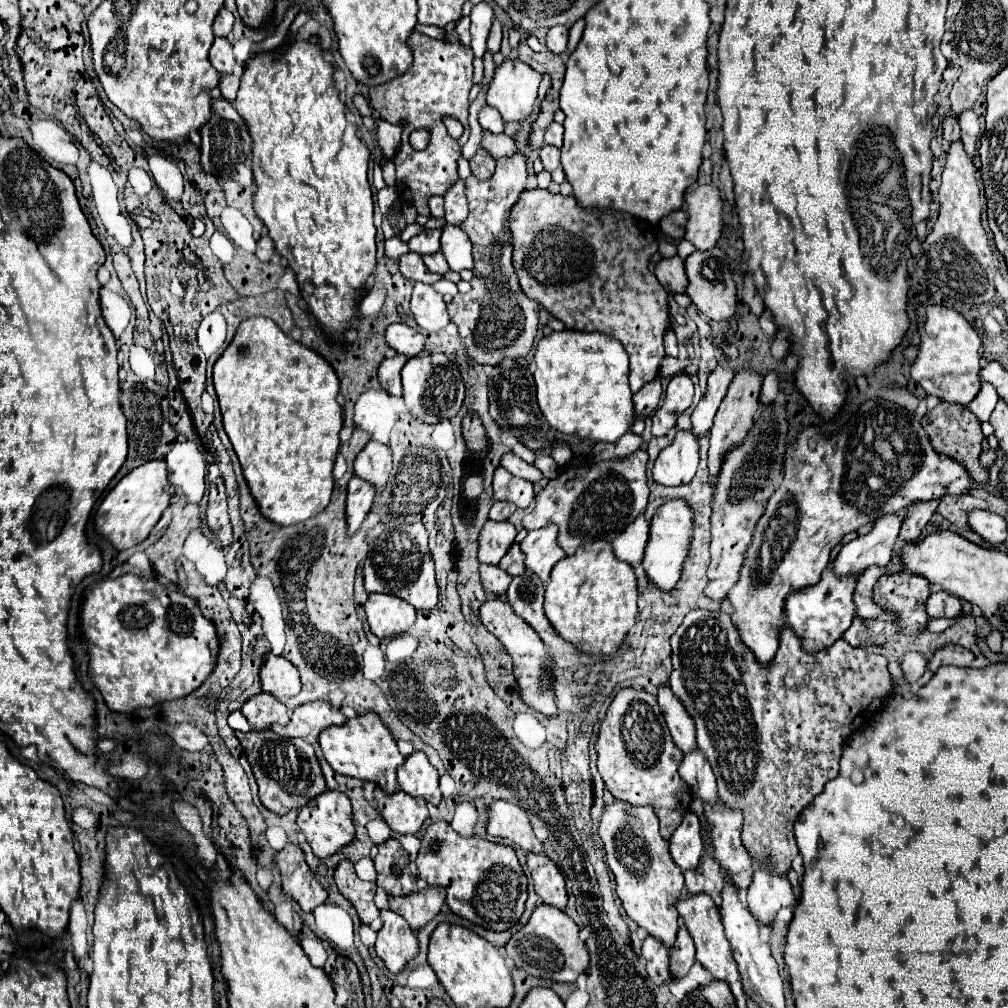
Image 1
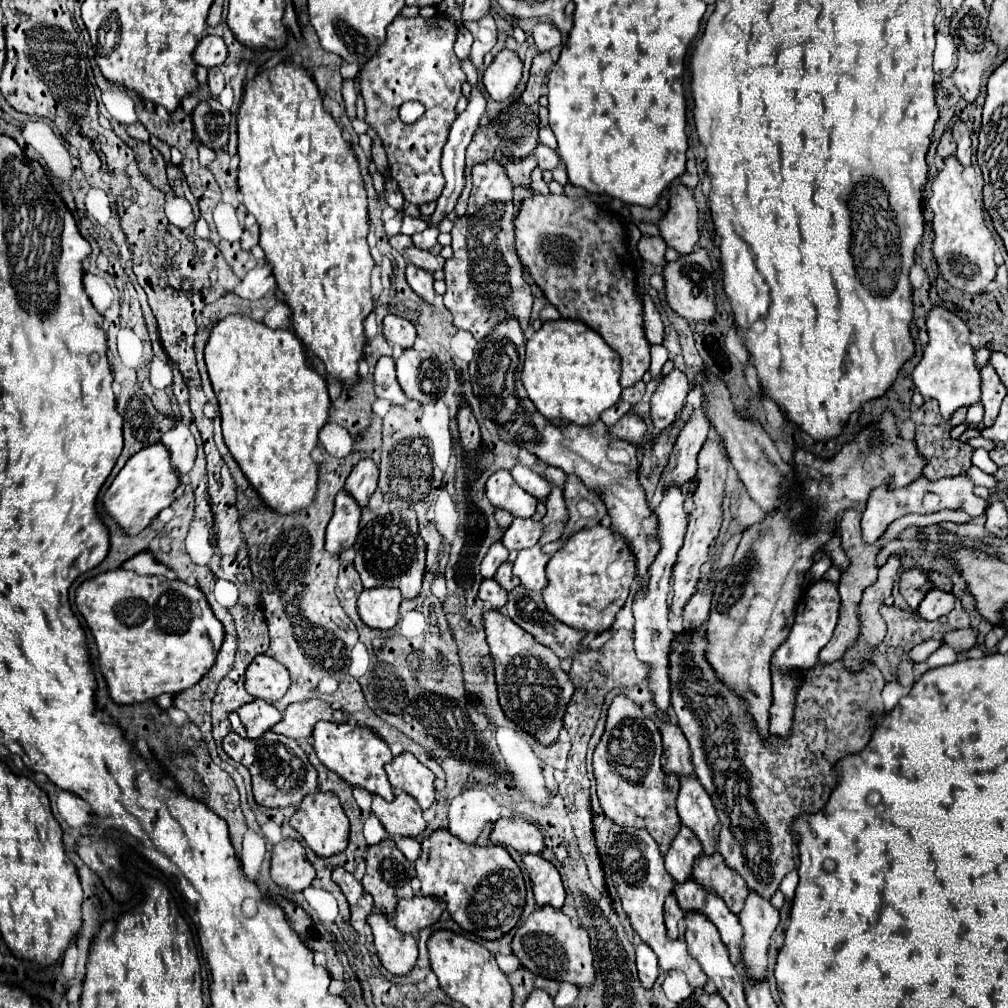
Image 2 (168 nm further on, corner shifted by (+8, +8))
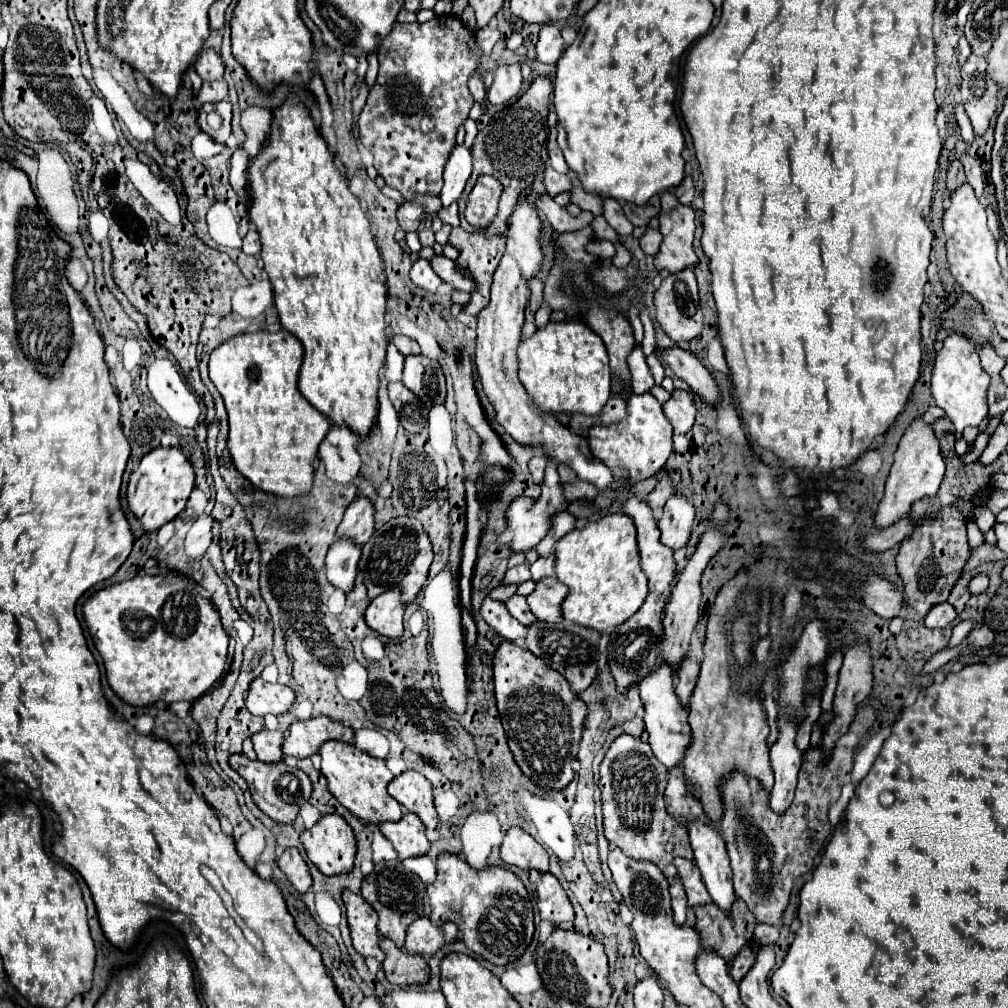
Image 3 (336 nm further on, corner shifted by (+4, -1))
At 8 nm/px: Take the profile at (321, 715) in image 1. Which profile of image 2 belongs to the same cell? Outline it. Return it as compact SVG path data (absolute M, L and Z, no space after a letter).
M315 698L315 700L305 700L305 702L297 702L297 704L287 706L287 710L283 712L283 720L279 724L275 724L271 730L275 734L283 734L287 738L301 740L301 738L311 736L315 724L319 720L347 722L347 718L341 710L333 710L331 704Z

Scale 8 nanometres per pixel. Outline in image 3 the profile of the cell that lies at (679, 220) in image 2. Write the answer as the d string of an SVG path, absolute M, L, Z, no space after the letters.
M669 191L663 193L661 203L663 209L659 215L659 231L663 221L663 243L655 255L655 267L677 273L697 261L697 255L693 251L695 211L679 203L679 199Z

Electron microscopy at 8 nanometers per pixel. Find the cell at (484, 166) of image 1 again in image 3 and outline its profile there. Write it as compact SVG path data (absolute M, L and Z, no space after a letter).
M537 75L531 83L531 87L525 91L525 95L513 103L511 107L507 107L507 111L497 111L491 121L487 123L485 129L481 129L475 137L473 143L473 173L469 177L463 197L459 199L459 213L462 218L461 228L469 229L469 223L463 217L466 208L467 198L471 189L475 185L475 179L479 175L491 175L497 181L501 181L503 185L503 199L501 199L501 209L499 209L499 217L493 223L493 227L487 231L489 235L493 233L503 233L505 229L505 221L511 215L511 209L515 209L517 199L523 191L527 191L531 187L531 183L539 177L543 177L543 169L545 169L545 161L547 161L547 103L549 103L549 95L553 93L553 85L549 75Z

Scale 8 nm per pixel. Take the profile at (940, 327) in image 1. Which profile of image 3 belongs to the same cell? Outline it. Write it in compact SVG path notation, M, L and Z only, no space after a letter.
M951 333L943 341L943 349L937 353L933 377L931 377L931 395L937 407L941 407L951 423L955 425L955 437L959 439L963 429L969 425L981 425L987 417L987 399L985 391L989 387L989 379L979 365L979 355L975 353L975 345L967 341L963 335Z

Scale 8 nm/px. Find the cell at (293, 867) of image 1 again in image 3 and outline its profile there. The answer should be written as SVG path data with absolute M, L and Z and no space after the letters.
M289 847L283 851L283 855L277 859L277 867L287 875L287 879L291 881L291 885L299 891L299 893L307 893L311 887L311 873L309 867L305 863L305 859L301 857L301 853L295 847Z

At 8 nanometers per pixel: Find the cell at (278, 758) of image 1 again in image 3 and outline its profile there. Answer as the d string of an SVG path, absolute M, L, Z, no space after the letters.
M233 753L229 757L229 765L249 783L249 789L251 789L255 805L265 815L269 815L271 819L275 819L279 823L295 821L301 805L307 803L309 797L311 797L311 779L307 777L305 771L301 771L299 767L289 763L287 759L277 761L277 763L263 763L259 759L251 761L243 753Z

